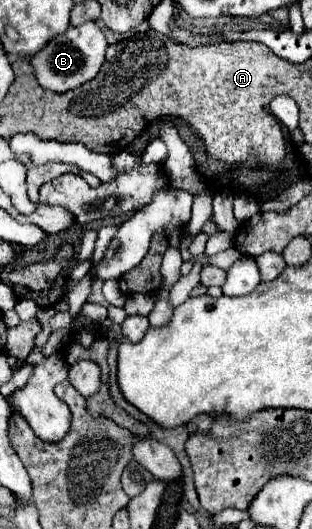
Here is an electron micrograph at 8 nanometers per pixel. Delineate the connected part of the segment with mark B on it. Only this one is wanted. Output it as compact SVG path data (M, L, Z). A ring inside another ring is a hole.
M85 22L77 28L71 26L65 34L53 38L39 54L29 58L29 62L43 88L53 90L53 92L67 92L67 90L73 90L89 80L93 80L99 74L107 46L109 44L107 44L103 32L99 30L99 26L95 22Z

